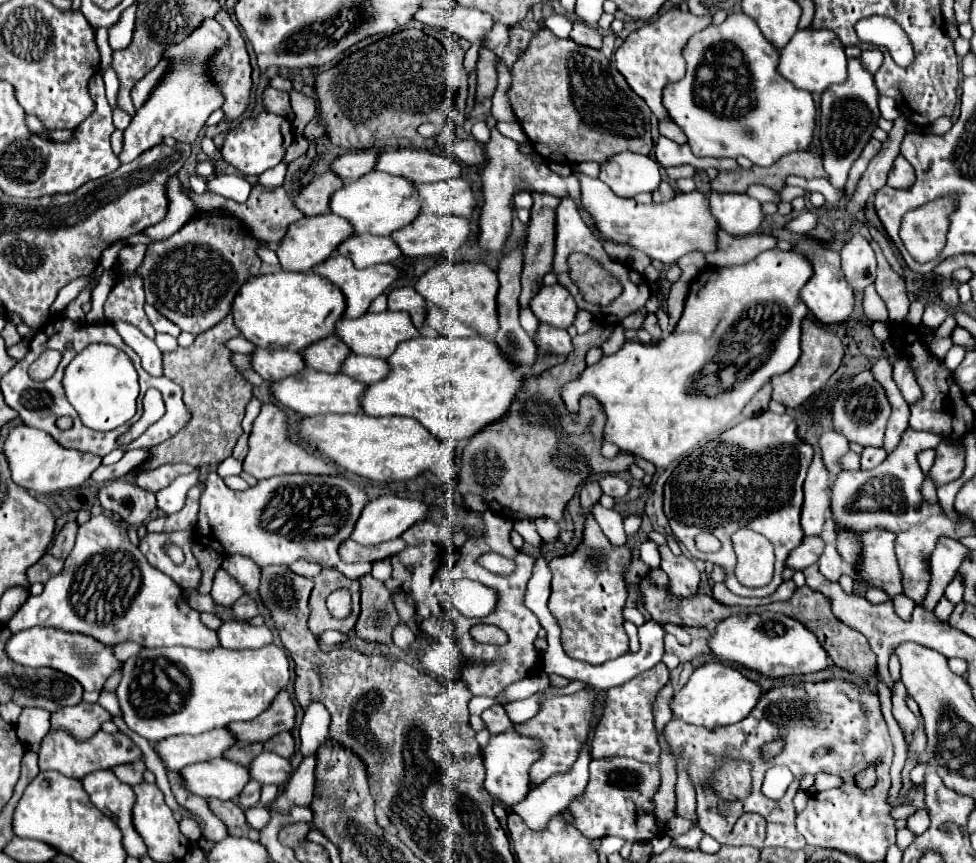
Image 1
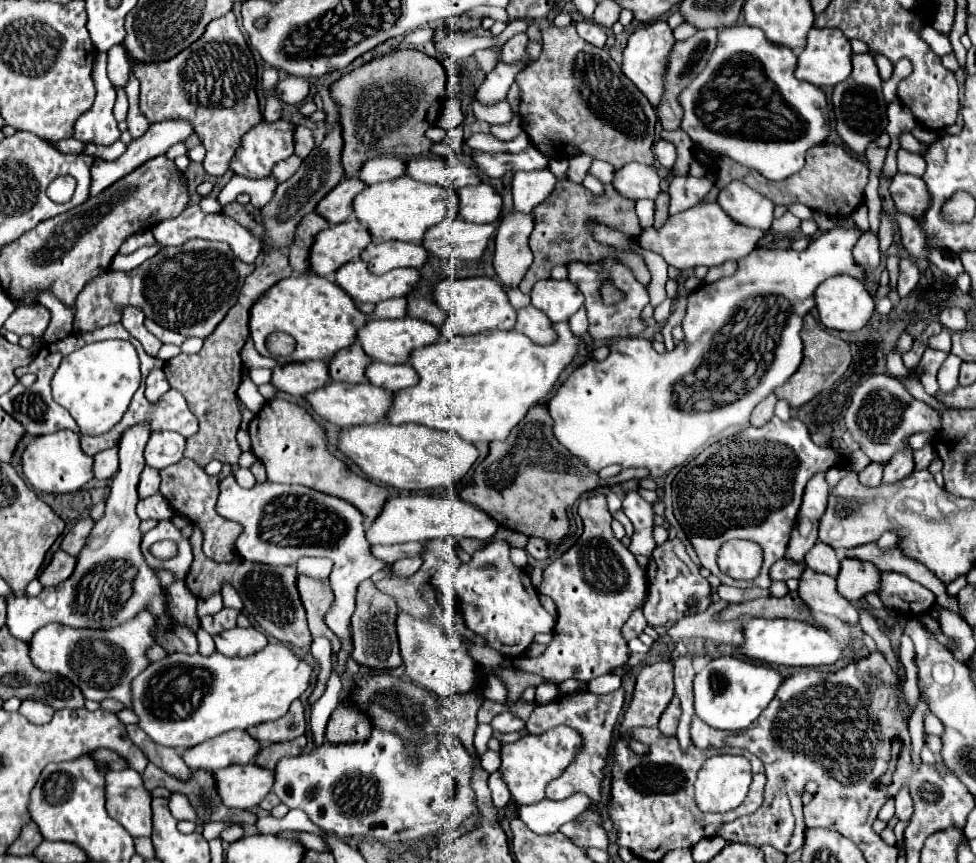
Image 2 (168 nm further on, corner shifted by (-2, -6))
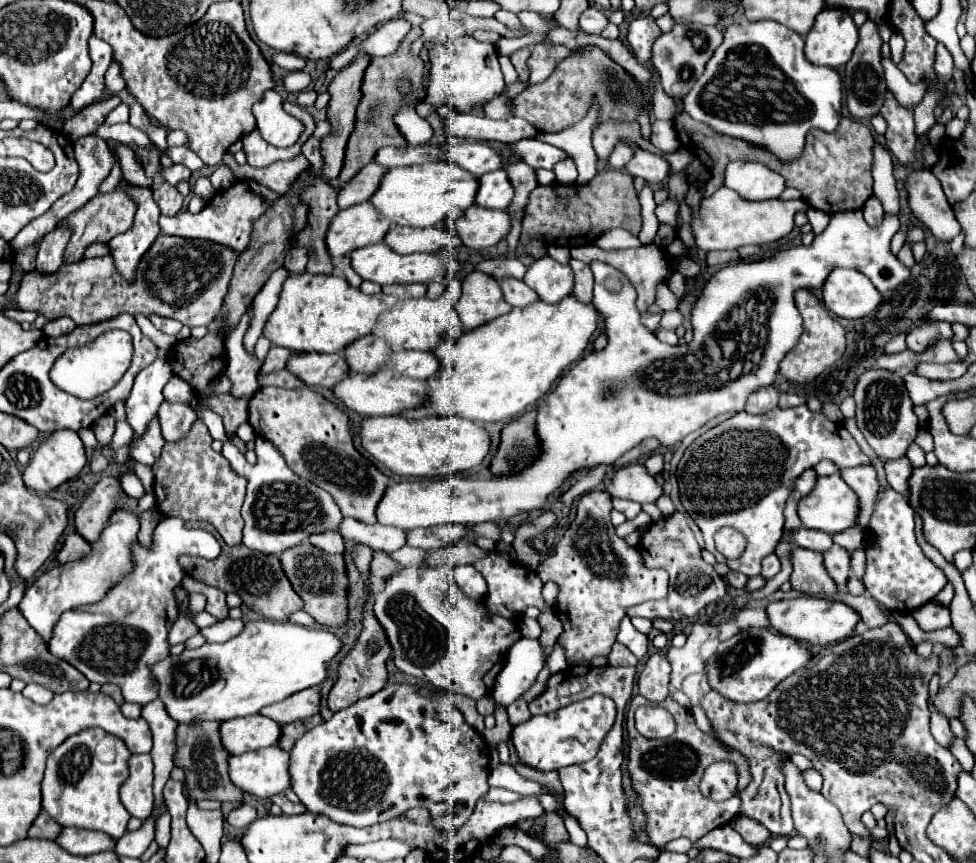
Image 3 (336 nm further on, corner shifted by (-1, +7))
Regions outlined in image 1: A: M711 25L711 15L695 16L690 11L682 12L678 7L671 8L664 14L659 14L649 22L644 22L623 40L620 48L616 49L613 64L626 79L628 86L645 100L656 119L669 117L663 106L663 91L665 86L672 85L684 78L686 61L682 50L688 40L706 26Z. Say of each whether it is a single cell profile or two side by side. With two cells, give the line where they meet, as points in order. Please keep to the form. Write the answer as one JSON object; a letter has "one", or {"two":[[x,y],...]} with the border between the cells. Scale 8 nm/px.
{"A":"one"}

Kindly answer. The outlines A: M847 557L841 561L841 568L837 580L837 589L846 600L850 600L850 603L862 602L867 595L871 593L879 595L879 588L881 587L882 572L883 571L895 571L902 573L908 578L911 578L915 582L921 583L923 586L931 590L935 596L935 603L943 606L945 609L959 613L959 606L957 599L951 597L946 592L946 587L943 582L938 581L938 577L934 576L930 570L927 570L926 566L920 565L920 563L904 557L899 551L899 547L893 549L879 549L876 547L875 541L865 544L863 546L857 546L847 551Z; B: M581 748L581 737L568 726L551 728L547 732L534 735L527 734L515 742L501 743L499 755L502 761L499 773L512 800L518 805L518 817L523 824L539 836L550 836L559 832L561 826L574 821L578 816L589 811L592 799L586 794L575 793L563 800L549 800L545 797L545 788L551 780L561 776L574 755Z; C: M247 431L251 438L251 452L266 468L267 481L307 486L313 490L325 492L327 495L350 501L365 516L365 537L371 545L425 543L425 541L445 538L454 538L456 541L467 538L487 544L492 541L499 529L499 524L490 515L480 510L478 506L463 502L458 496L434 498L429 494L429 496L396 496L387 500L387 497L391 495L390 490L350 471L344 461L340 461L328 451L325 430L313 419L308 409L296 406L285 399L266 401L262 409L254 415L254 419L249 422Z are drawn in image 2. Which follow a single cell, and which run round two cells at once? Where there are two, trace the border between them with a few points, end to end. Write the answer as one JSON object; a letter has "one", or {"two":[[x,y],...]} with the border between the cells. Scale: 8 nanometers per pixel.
{"A":{"two":[[847,557],[869,560],[882,571]]},"B":{"two":[[545,797],[536,802],[523,804],[518,807]]},"C":{"two":[[386,499],[381,510],[366,526]]}}

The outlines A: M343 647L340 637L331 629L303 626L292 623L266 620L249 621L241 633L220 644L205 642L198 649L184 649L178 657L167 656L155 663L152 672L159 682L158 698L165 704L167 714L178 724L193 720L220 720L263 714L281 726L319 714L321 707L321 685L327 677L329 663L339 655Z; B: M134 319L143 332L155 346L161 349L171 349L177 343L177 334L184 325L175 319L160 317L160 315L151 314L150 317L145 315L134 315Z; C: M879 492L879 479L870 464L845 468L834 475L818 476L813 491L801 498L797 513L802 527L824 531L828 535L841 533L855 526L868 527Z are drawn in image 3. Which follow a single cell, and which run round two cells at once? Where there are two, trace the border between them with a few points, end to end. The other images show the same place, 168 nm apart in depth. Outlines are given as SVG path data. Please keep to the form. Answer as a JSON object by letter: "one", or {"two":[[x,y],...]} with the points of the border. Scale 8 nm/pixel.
{"A":{"two":[[317,686],[293,692],[282,700],[266,705],[260,713]]},"B":{"two":[[148,317],[148,320],[156,328],[175,336]]},"C":{"two":[[839,472],[838,475],[856,496],[856,525]]}}

